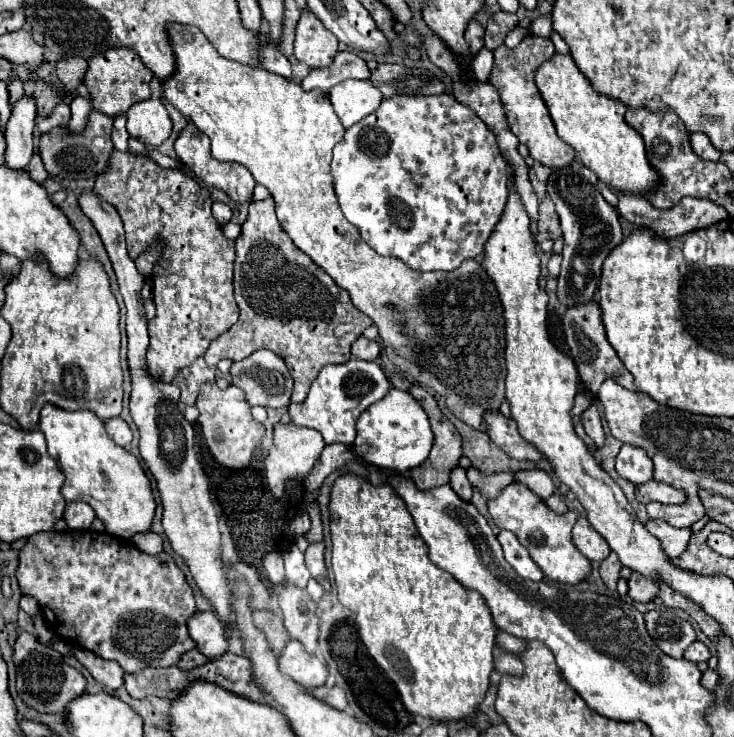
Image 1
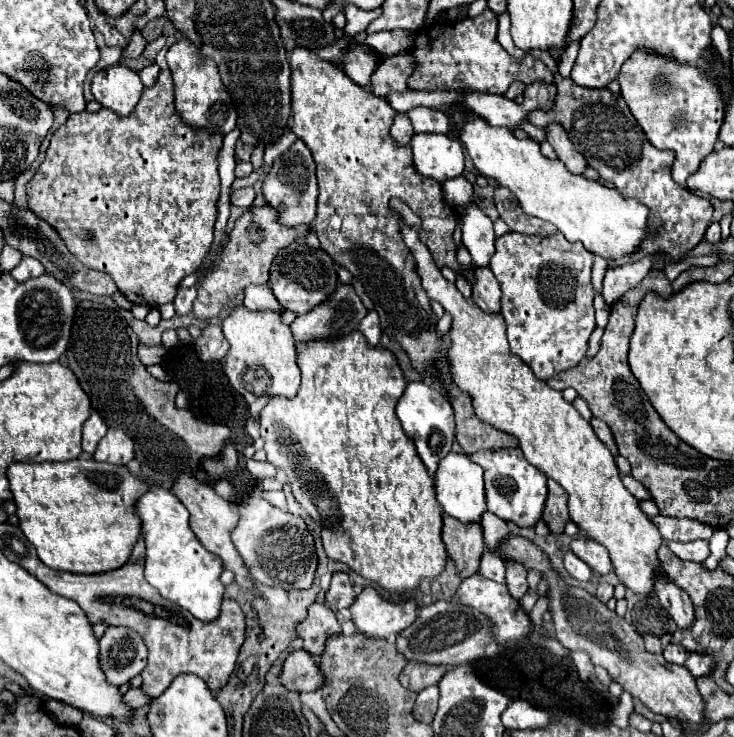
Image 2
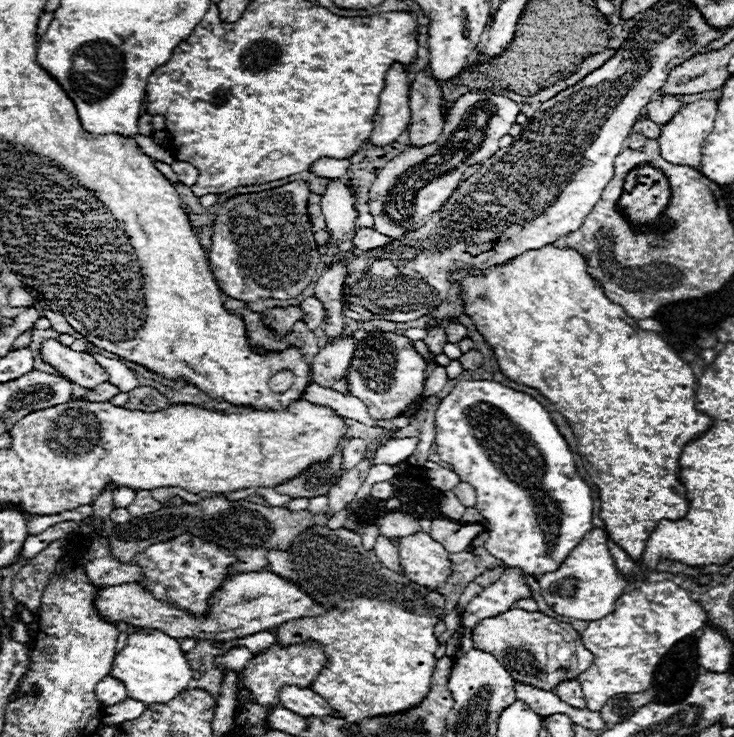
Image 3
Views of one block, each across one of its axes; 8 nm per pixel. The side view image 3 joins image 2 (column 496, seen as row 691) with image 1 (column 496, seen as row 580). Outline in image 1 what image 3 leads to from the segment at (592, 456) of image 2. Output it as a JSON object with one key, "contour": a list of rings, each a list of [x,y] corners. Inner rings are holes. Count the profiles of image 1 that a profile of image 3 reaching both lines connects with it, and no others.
{"contour":[[[170,24],[168,26],[168,34],[170,34],[170,42],[172,42],[172,48],[174,48],[174,54],[176,54],[176,72],[172,78],[164,80],[164,94],[168,98],[168,102],[172,106],[176,106],[184,118],[188,118],[190,122],[194,122],[198,126],[198,130],[202,134],[206,134],[210,140],[212,140],[212,156],[220,162],[238,162],[242,166],[246,166],[250,170],[250,174],[254,176],[254,180],[262,186],[266,186],[274,198],[274,204],[276,204],[276,216],[284,228],[284,232],[292,238],[292,242],[304,252],[308,254],[328,276],[332,276],[332,280],[350,292],[350,298],[352,298],[352,304],[364,312],[366,316],[370,316],[374,320],[374,324],[378,326],[378,332],[380,332],[380,340],[384,344],[384,350],[390,358],[390,362],[394,366],[398,366],[400,372],[404,374],[410,374],[414,378],[416,384],[424,386],[426,390],[432,390],[436,394],[440,394],[444,400],[446,400],[446,406],[450,408],[450,412],[462,420],[464,424],[468,424],[470,428],[478,430],[478,432],[486,432],[486,422],[484,422],[484,414],[490,410],[500,410],[500,404],[506,400],[506,388],[504,388],[504,348],[506,348],[506,342],[504,342],[504,316],[502,316],[502,304],[500,304],[500,298],[496,294],[496,286],[492,284],[492,280],[488,280],[488,274],[480,268],[480,264],[476,260],[464,260],[464,264],[460,264],[458,270],[452,270],[452,272],[416,272],[404,264],[400,264],[400,260],[392,260],[392,258],[386,258],[386,256],[380,256],[376,254],[364,240],[360,240],[360,234],[358,230],[344,218],[340,206],[338,206],[338,200],[336,200],[336,194],[334,194],[334,182],[332,182],[332,174],[330,174],[330,160],[332,160],[332,148],[342,140],[344,136],[344,126],[340,124],[338,116],[332,112],[332,102],[328,100],[328,94],[320,92],[320,90],[302,90],[300,84],[292,82],[292,80],[284,80],[282,76],[276,76],[264,68],[248,68],[248,66],[242,66],[242,64],[236,64],[236,62],[230,62],[226,58],[222,58],[216,48],[208,42],[208,38],[196,28],[196,26],[184,26],[184,24]]]}

